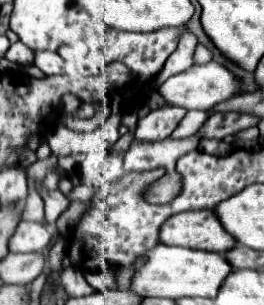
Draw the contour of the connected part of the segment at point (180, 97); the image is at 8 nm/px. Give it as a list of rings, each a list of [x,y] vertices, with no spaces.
[[[208,62],[208,64],[198,64],[192,66],[176,76],[170,76],[160,88],[158,92],[168,100],[168,104],[172,106],[180,106],[186,110],[210,110],[220,102],[226,102],[228,98],[234,98],[236,94],[242,92],[244,82],[232,74],[226,66],[218,64],[218,62]]]

